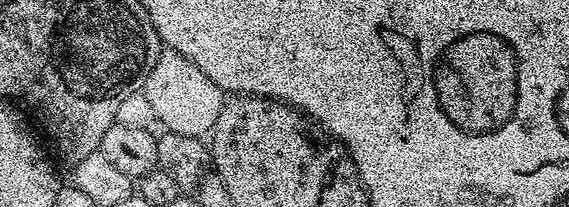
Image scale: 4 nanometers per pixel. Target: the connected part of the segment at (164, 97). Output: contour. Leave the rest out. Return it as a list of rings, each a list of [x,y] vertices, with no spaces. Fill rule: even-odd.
[[[174,51],[159,54],[147,80],[145,92],[149,103],[153,103],[155,120],[160,126],[198,139],[210,134],[211,128],[217,123],[217,115],[221,115],[225,100],[224,90],[218,89],[213,79],[205,75],[205,71],[201,71],[192,61]]]

